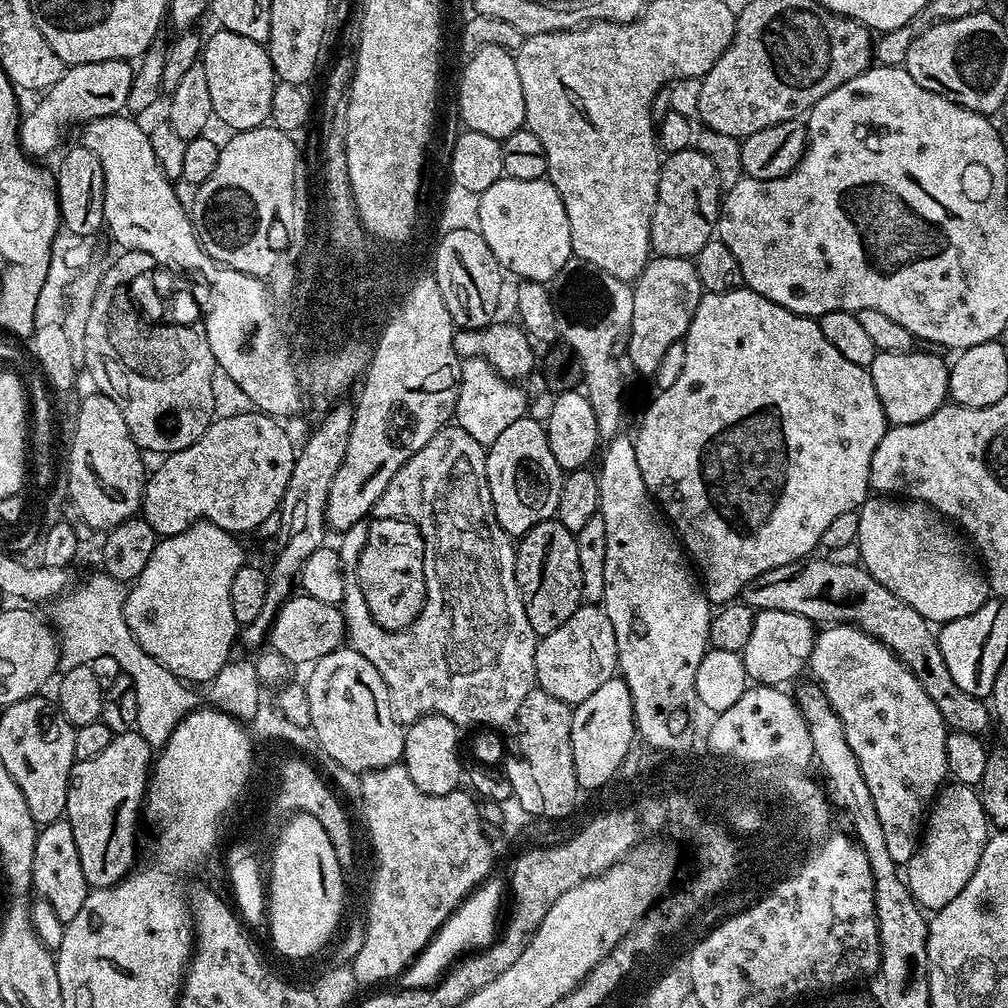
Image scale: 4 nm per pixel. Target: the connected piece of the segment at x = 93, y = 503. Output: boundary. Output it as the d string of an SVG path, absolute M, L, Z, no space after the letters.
M91 394L80 404L80 409L75 409L75 427L71 433L72 445L68 448L68 497L67 499L74 506L78 506L78 514L81 521L90 525L91 528L97 530L107 530L118 526L122 522L126 522L131 516L137 515L140 512L140 499L144 497L144 481L146 479L146 468L144 472L144 464L140 461L142 457L142 449L136 445L134 438L130 434L130 430L126 426L126 418L122 418L122 410L118 410L118 406L114 406L114 402L110 398L99 394Z

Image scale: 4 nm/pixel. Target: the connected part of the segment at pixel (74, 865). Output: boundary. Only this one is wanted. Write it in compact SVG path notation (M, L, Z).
M67 818L45 824L37 831L32 888L37 897L50 902L51 909L64 925L78 915L78 910L82 910L90 886L86 882L86 874L82 874L82 862L78 862L78 845L74 843L74 830L70 830Z

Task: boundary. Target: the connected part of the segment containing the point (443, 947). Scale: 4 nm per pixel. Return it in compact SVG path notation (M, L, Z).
M489 875L475 891L471 893L456 908L452 916L444 923L436 935L433 936L431 943L427 945L419 956L401 973L399 985L403 988L427 988L432 987L444 973L462 955L479 951L492 944L498 934L498 910L502 902L502 896L506 894L506 882L496 876Z

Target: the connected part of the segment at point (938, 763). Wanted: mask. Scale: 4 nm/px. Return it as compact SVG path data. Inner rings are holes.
M837 623L823 630L825 632L817 635L808 659L811 679L819 684L838 714L846 742L850 742L850 750L854 750L854 758L858 758L862 778L866 778L866 786L870 786L870 795L878 810L878 822L882 822L882 835L890 849L890 858L894 858L898 866L907 865L921 843L932 801L949 775L946 756L949 729L922 682L886 645L853 624Z

